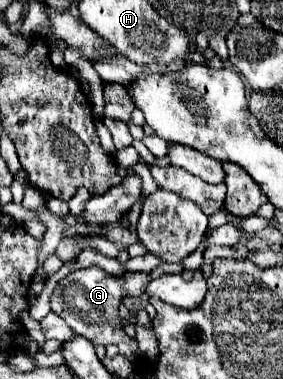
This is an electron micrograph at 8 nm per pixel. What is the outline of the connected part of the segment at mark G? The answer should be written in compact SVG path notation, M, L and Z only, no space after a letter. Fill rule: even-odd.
M90 266L90 268L76 270L76 272L68 274L66 278L62 278L58 282L58 286L54 288L50 302L52 302L52 310L58 316L66 318L66 324L76 334L88 338L96 346L98 344L102 344L102 346L116 344L120 348L120 354L126 356L130 362L134 362L138 358L138 342L136 342L136 338L126 336L118 306L126 294L140 296L144 292L146 284L148 284L148 276L144 272L124 272L120 276L110 276L104 270L100 270L98 266Z

